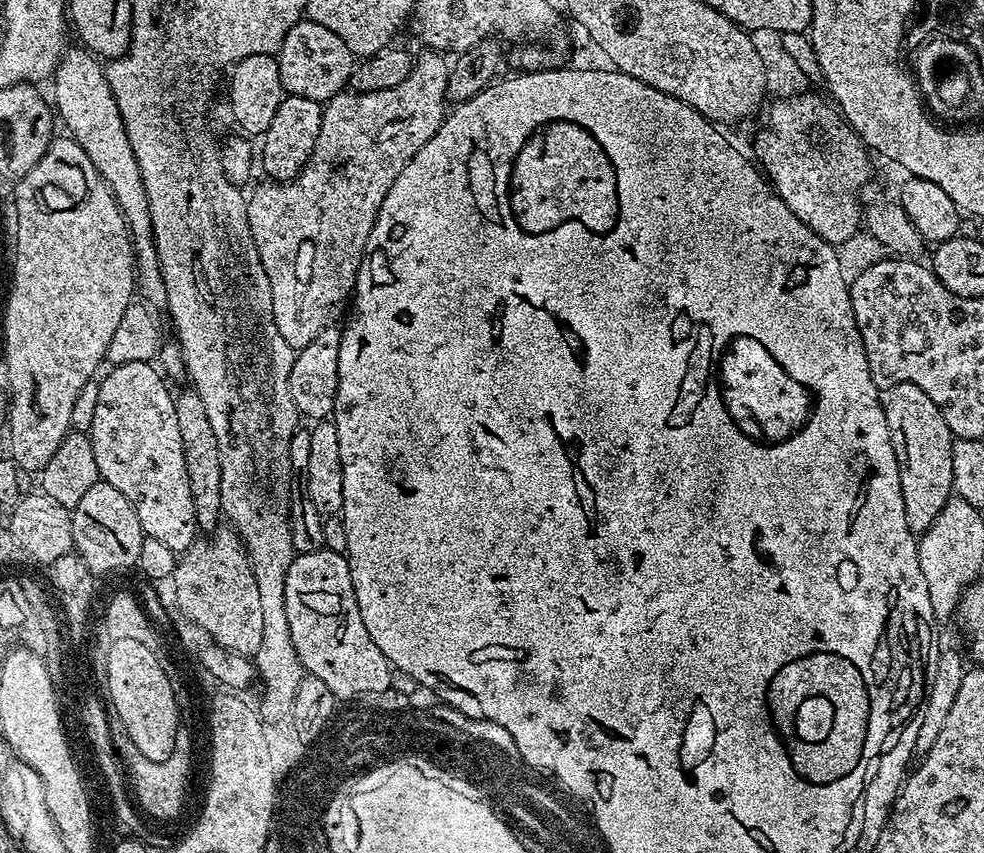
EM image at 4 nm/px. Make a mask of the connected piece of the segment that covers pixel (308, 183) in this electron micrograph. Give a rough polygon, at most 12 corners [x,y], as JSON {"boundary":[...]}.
{"boundary":[[450,64],[323,105],[293,180],[247,197],[293,350],[345,315],[390,186]]}

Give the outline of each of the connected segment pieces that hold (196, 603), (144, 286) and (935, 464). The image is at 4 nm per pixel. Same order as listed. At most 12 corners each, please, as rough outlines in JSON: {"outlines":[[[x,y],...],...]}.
{"outlines":[[[221,526],[170,587],[201,633],[254,654],[262,610],[240,536]],[[101,61],[51,77],[59,123],[116,199],[143,303],[168,302],[134,146]],[[926,390],[883,393],[906,522],[953,495],[954,437]]]}

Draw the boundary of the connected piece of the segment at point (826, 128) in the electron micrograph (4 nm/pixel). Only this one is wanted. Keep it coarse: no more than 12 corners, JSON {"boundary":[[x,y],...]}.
{"boundary":[[821,96],[778,103],[763,175],[826,243],[861,231],[869,149]]}

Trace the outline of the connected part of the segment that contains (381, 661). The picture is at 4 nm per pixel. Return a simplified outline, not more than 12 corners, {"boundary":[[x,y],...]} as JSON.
{"boundary":[[345,553],[293,555],[290,642],[341,701],[390,689]]}

